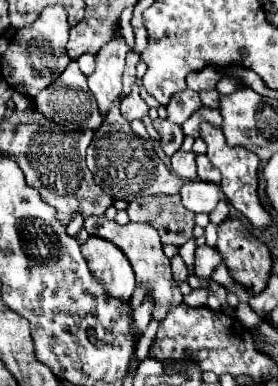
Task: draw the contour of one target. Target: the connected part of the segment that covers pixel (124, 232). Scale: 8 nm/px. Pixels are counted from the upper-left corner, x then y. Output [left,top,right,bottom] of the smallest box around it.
[84,217,182,321]

